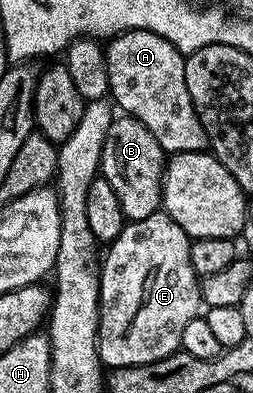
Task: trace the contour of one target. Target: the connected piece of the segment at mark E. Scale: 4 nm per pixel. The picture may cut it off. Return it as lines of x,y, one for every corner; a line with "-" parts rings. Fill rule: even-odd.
157,211
154,215
146,215
146,219
128,221
123,231
118,235
118,239
114,239
107,246
108,254
105,257
103,254
102,264
98,269
100,274
100,326
96,332
96,342
100,352
101,365
113,370
130,367
131,365
141,365
142,363
154,363
158,359
166,359
166,355
170,355
180,349
182,331
186,331
186,323
190,323
190,319
199,317
202,313
201,278
197,277
194,271
194,263
190,261
192,242
193,238
188,237
186,231
182,231
182,227
178,227
178,223
174,223
174,219
170,219
168,213

